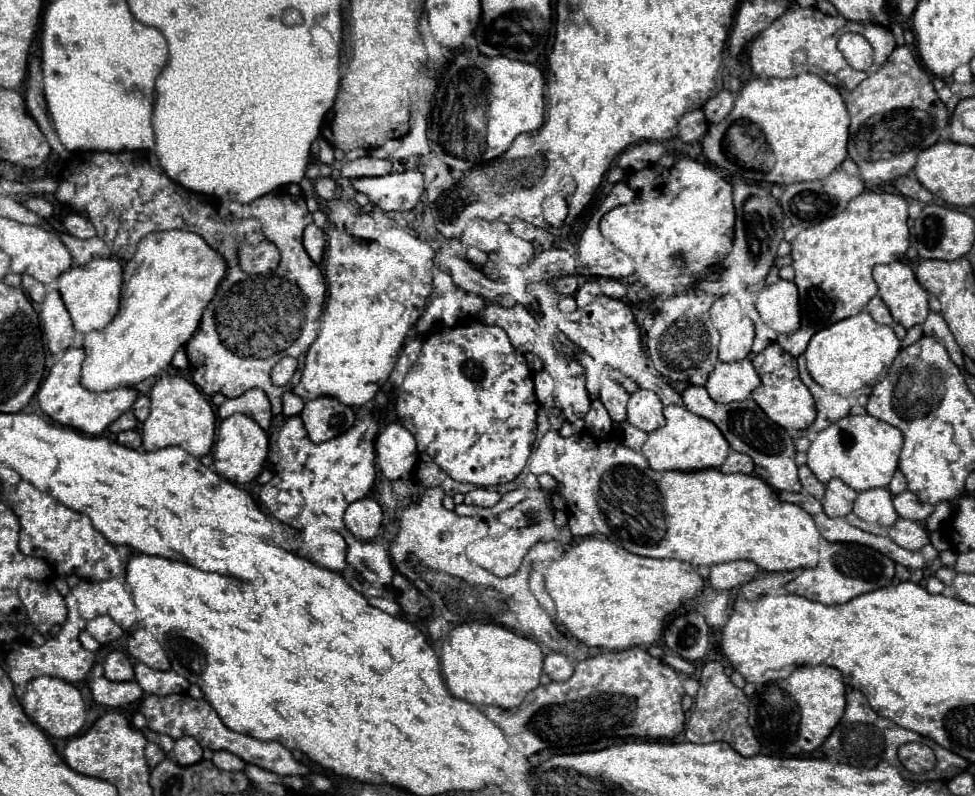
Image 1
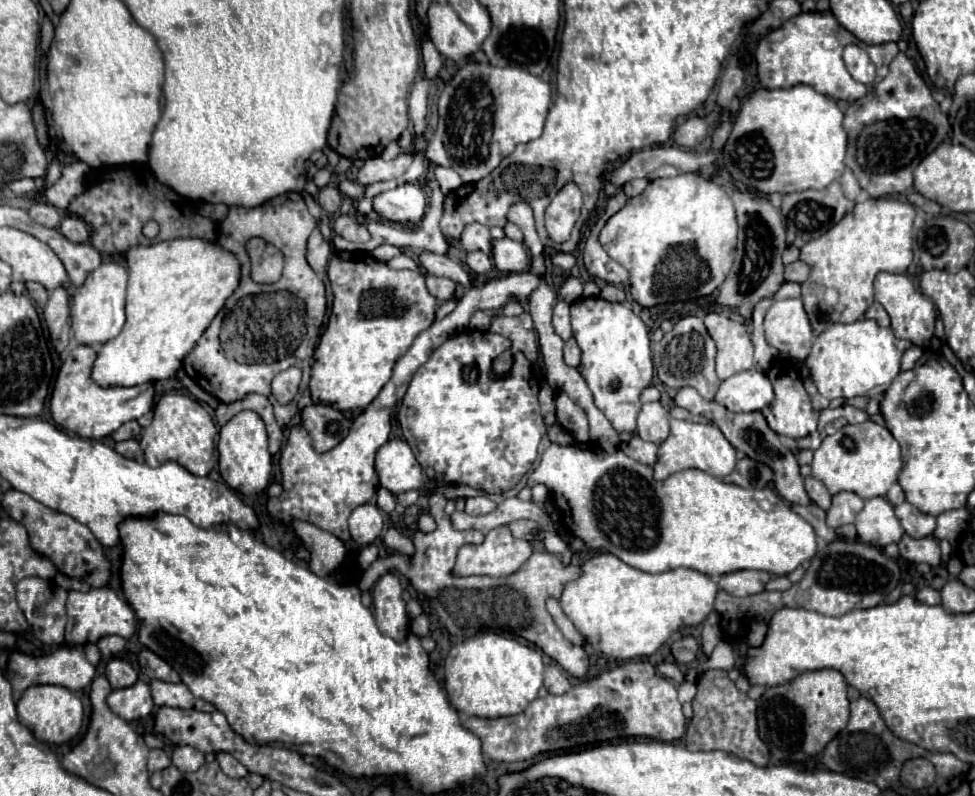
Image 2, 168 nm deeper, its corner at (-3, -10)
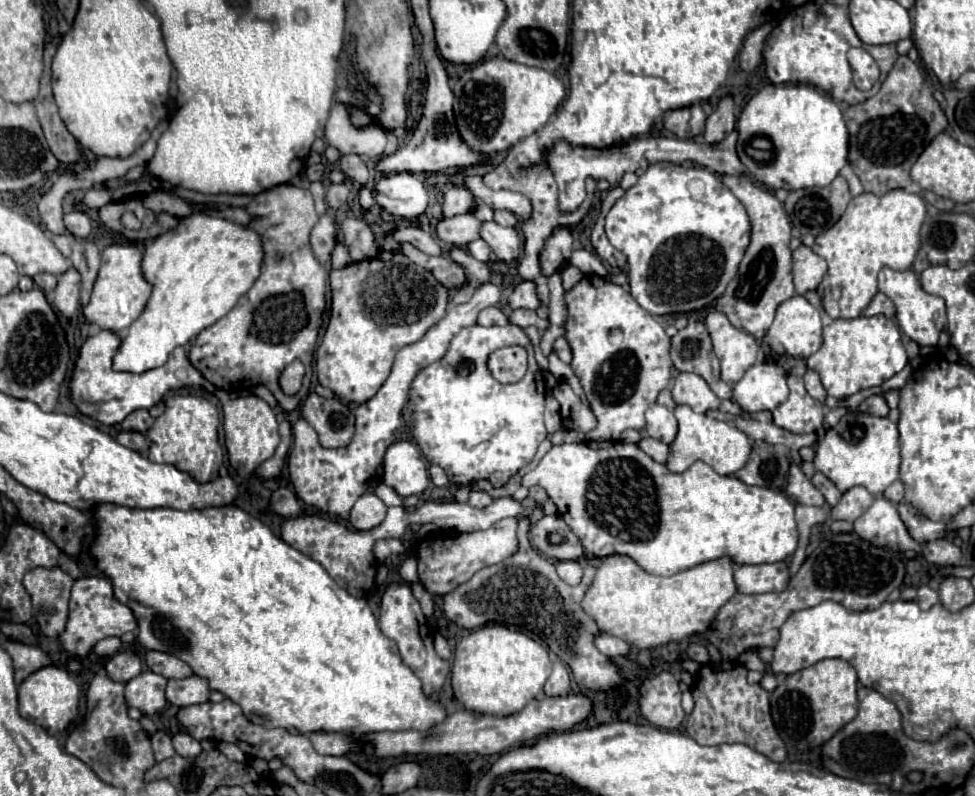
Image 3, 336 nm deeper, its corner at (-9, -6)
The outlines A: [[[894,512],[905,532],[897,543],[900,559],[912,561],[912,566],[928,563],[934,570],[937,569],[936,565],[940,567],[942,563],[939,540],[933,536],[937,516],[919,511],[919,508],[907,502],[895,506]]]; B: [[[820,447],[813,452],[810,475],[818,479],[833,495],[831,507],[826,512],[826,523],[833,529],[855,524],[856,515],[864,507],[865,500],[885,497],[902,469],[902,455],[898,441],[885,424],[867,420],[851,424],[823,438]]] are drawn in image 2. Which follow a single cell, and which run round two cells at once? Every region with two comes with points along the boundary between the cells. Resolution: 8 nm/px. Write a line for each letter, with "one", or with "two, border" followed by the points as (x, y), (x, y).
A: two, border (905, 534), (907, 533), (915, 538), (928, 534), (932, 536)
B: two, border (833, 496), (839, 490), (850, 490), (864, 500)

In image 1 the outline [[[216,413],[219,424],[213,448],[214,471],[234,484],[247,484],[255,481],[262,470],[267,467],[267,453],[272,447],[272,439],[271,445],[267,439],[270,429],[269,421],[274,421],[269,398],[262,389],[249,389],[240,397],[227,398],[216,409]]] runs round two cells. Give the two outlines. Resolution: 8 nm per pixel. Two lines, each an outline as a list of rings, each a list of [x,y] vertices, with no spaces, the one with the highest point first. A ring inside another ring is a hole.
[[[249,389],[240,397],[227,398],[225,402],[216,409],[218,418],[224,420],[235,413],[244,413],[251,417],[262,429],[269,431],[269,421],[274,417],[271,413],[269,398],[262,389]]]
[[[235,413],[224,420],[219,419],[213,448],[214,471],[234,484],[247,484],[255,481],[268,465],[266,458],[268,457],[268,450],[272,447],[272,439],[271,445],[269,445],[267,434],[269,434],[268,431],[262,429],[244,413]]]

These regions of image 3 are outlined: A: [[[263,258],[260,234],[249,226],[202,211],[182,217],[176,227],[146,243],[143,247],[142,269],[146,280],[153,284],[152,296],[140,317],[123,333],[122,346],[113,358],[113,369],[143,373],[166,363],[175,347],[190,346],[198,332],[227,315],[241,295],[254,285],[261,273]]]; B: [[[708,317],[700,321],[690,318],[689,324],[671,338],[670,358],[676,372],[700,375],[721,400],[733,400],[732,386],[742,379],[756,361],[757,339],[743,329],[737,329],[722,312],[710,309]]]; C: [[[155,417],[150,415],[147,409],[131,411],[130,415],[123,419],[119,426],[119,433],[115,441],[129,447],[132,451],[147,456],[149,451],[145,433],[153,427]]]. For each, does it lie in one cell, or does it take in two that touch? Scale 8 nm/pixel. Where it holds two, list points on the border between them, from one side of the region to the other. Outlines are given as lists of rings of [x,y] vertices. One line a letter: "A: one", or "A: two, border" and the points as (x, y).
A: one
B: two, border (703, 320), (712, 350), (718, 359), (719, 374), (731, 386)
C: two, border (119, 429), (137, 430), (144, 434)

